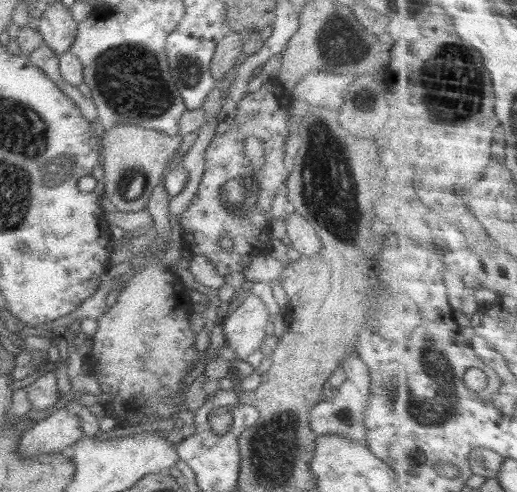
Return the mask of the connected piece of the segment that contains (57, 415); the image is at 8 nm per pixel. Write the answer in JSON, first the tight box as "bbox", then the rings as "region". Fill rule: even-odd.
{"bbox":[18,408,83,458],"region":[[[62,408],[52,412],[43,421],[33,423],[29,429],[24,429],[18,443],[18,450],[24,458],[30,458],[41,454],[54,454],[62,452],[65,448],[75,443],[83,436],[81,425],[77,421],[77,415],[71,415],[67,409]]]}

